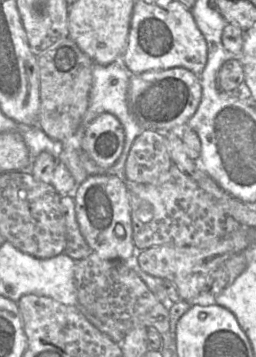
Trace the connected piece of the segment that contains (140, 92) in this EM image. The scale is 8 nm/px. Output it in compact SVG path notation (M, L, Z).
M184 67L150 70L139 74L132 74L127 92L129 112L142 130L151 130L166 135L172 129L186 125L196 112L202 96L200 76Z

